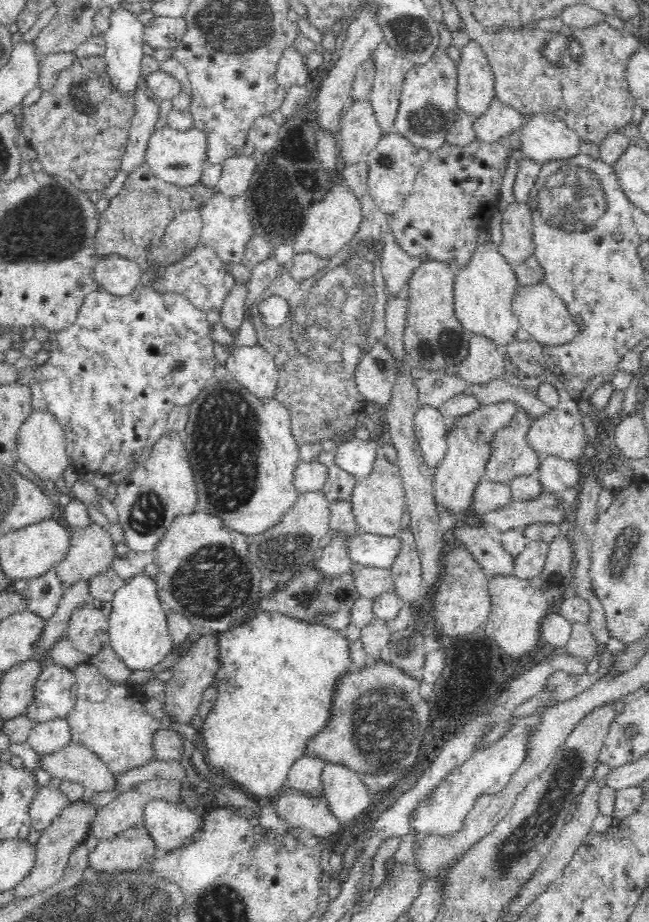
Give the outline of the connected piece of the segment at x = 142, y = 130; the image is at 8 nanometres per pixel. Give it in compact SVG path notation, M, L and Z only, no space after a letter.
M138 92L136 113L130 124L128 144L120 162L120 171L134 172L143 164L146 157L150 135L160 125L160 102L155 98L148 98Z

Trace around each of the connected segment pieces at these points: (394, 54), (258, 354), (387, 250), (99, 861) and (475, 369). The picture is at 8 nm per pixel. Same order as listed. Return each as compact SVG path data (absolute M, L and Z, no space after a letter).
M383 40L372 52L375 67L373 90L366 99L370 102L382 135L394 131L394 120L398 114L404 85L404 74L410 70L412 62L401 56L395 48Z
M256 343L232 348L225 368L254 395L260 398L274 397L279 368L270 351L262 345Z
M393 239L385 240L379 252L382 274L389 294L398 295L407 290L408 280L418 266Z
M146 827L126 829L113 837L98 839L96 848L88 854L90 872L128 871L154 860L155 844Z
M473 333L467 355L453 371L468 383L484 384L494 378L503 378L506 372L504 365L502 349L492 342L492 338Z

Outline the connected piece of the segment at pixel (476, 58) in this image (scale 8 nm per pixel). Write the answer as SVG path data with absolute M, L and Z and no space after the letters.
M470 41L461 49L458 74L458 108L472 117L483 115L495 95L494 76L484 49Z

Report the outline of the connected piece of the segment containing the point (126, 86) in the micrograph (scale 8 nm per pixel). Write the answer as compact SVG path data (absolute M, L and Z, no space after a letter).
M114 4L110 12L110 28L103 33L106 51L103 55L106 62L107 74L115 88L122 88L123 92L136 92L138 82L141 82L141 60L144 56L144 24L138 20L138 15L128 8Z

